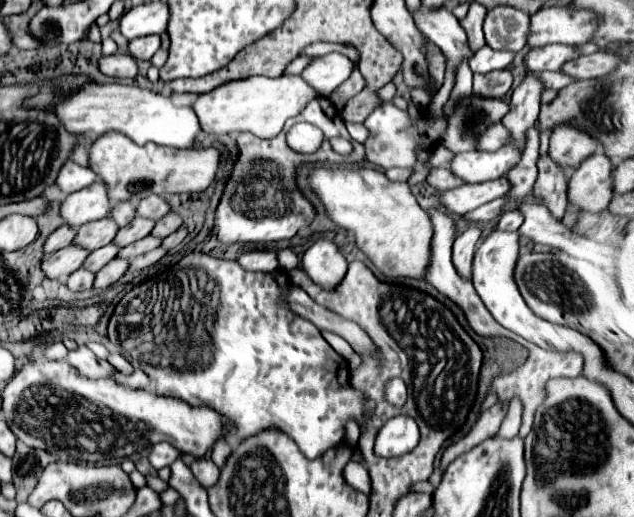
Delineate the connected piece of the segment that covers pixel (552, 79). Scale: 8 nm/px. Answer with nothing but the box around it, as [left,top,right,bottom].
[539,71,579,89]

